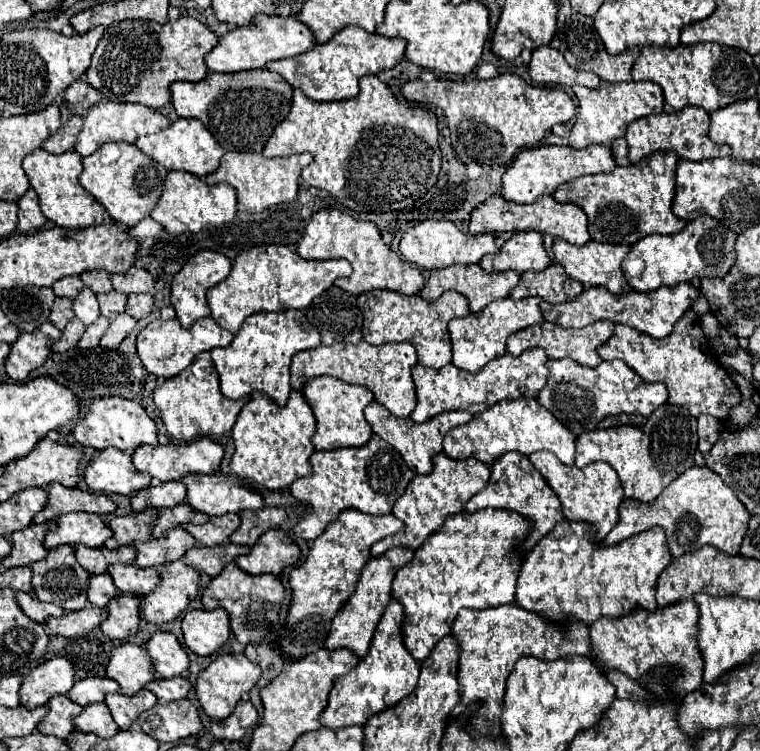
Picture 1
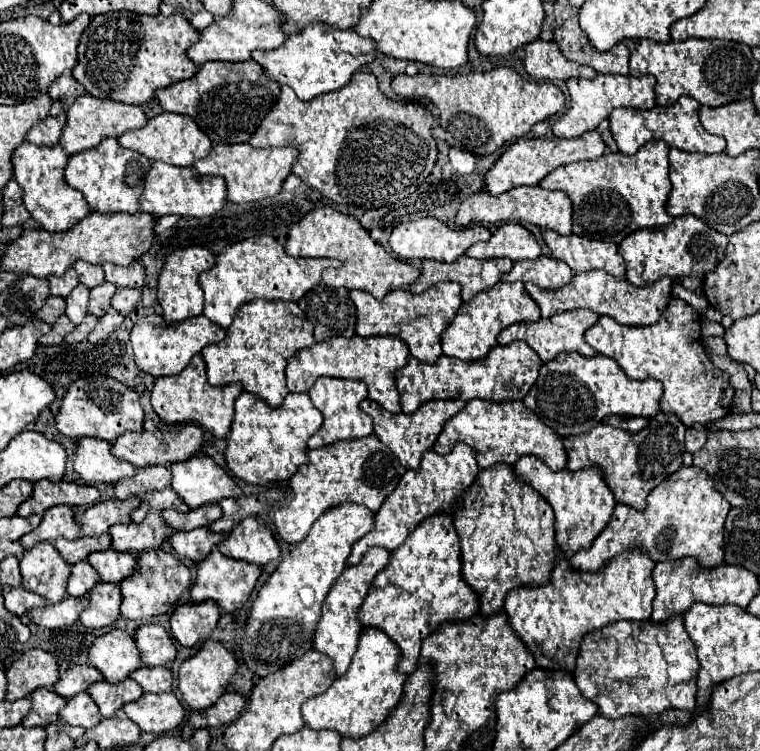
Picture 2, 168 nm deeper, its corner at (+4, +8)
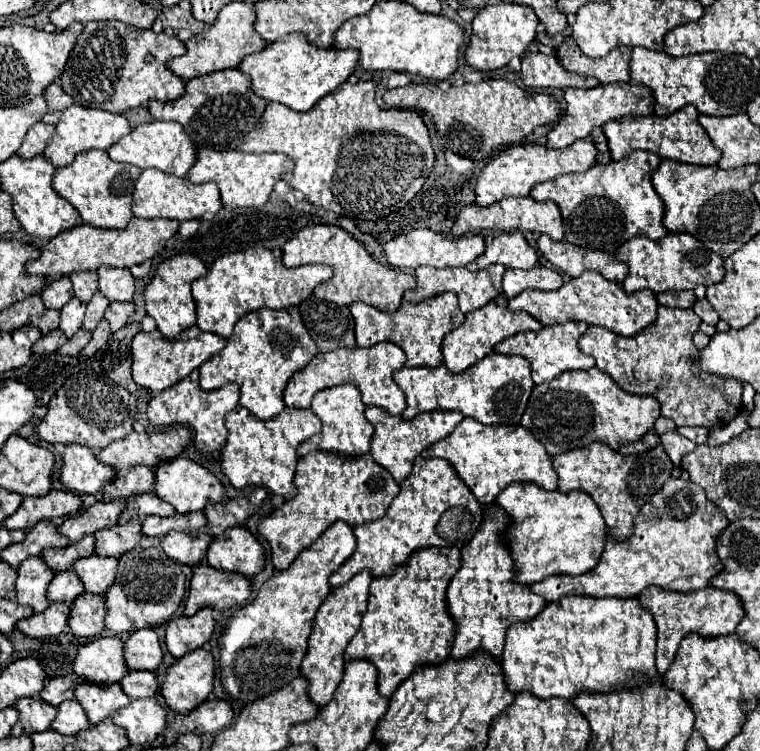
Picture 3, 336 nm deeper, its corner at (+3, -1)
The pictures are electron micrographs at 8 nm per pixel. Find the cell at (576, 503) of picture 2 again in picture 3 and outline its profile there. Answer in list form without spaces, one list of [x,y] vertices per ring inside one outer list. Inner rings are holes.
[[[510,484],[496,496],[494,504],[510,518],[502,536],[516,564],[516,580],[522,584],[534,584],[556,574],[576,576],[598,564],[604,552],[606,524],[594,500],[584,492],[562,494],[558,490],[542,490],[534,484]]]

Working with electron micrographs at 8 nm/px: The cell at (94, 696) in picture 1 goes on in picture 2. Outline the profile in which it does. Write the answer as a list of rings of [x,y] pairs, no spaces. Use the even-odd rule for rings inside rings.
[[[75,665],[71,669],[67,669],[61,679],[55,683],[55,691],[67,699],[71,699],[73,695],[87,691],[87,687],[91,683],[103,681],[103,675],[91,667],[91,665]]]

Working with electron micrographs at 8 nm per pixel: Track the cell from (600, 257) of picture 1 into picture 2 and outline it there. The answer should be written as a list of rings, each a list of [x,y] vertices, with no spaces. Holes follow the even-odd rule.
[[[551,229],[543,231],[543,239],[555,259],[565,261],[575,273],[603,269],[615,279],[625,279],[625,263],[615,243],[595,241],[579,235],[559,235]]]

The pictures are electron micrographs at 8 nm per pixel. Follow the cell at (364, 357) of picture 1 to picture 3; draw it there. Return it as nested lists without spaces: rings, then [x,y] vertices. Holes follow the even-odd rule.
[[[380,342],[370,348],[354,348],[354,350],[340,348],[340,350],[332,350],[326,354],[320,352],[312,358],[308,368],[296,372],[288,380],[288,386],[284,392],[284,404],[288,408],[310,408],[316,392],[338,386],[338,384],[354,384],[360,390],[362,402],[366,406],[380,406],[380,408],[392,412],[394,416],[400,416],[402,410],[406,408],[406,396],[394,384],[392,374],[396,370],[404,368],[404,362],[406,362],[406,354],[402,352],[402,348],[398,348],[392,342]]]

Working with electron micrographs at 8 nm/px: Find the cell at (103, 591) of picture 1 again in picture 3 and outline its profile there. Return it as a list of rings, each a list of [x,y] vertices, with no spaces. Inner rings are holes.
[[[58,572],[48,584],[48,600],[70,604],[70,600],[74,600],[82,590],[82,580],[76,576],[76,572]]]

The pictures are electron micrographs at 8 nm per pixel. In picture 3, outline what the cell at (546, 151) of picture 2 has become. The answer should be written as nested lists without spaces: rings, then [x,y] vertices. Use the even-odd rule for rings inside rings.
[[[590,138],[576,140],[572,146],[562,150],[552,150],[548,146],[536,146],[536,144],[520,144],[520,146],[508,146],[502,148],[492,160],[484,166],[476,180],[476,204],[478,206],[490,206],[494,202],[500,202],[508,196],[528,196],[534,184],[552,180],[560,174],[572,174],[572,172],[586,172],[596,164],[596,148]]]

